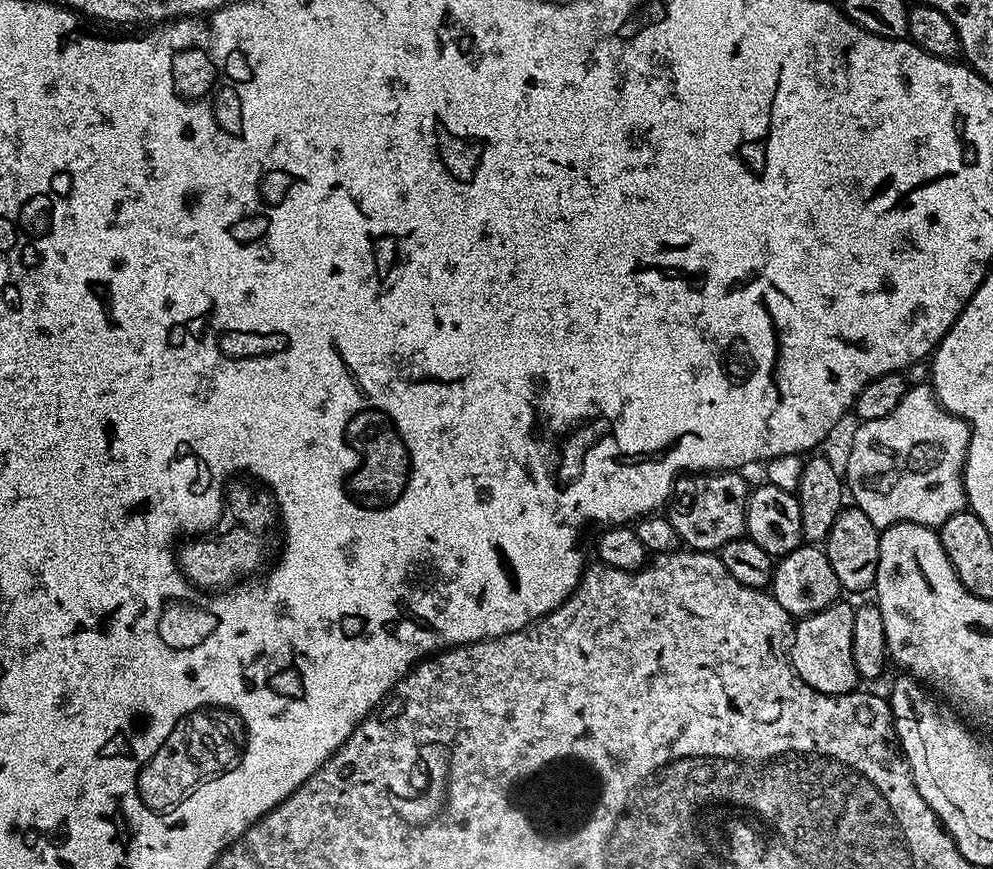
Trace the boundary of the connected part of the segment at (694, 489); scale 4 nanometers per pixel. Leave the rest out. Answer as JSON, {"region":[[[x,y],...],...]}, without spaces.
{"region":[[[740,470],[681,474],[672,485],[672,495],[666,505],[670,526],[678,534],[681,545],[693,552],[719,553],[726,542],[734,542],[745,535],[746,506],[750,483]]]}

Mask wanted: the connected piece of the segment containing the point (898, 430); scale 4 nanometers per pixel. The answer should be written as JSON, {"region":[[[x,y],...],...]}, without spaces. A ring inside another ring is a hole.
{"region":[[[931,383],[911,385],[902,398],[902,402],[898,402],[898,406],[894,406],[894,410],[890,410],[890,414],[886,414],[886,418],[863,421],[857,434],[854,435],[854,448],[851,451],[849,468],[846,473],[846,488],[850,493],[850,500],[852,496],[851,503],[860,508],[862,514],[866,514],[866,518],[870,518],[870,522],[874,522],[874,526],[881,530],[895,524],[921,524],[927,528],[939,529],[940,525],[946,522],[946,518],[954,518],[954,514],[965,511],[968,503],[968,495],[964,489],[964,463],[970,446],[971,433],[971,428],[962,417],[955,416],[953,412],[944,409],[936,399],[936,393],[933,392]]]}

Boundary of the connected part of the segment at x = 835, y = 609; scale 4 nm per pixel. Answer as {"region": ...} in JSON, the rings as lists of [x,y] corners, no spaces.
{"region":[[[837,602],[813,616],[803,617],[792,632],[792,649],[786,655],[793,670],[814,690],[822,694],[837,696],[853,691],[857,687],[858,675],[854,664],[854,620],[856,608]]]}

